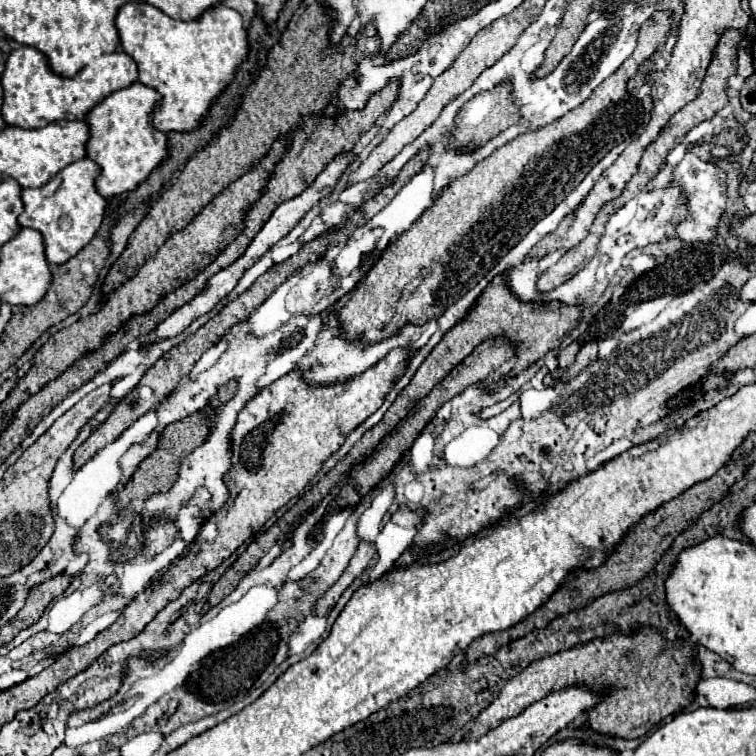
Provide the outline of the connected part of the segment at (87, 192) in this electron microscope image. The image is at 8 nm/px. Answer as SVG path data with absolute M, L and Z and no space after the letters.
M79 159L65 169L61 169L51 181L37 189L23 189L23 213L19 215L21 227L39 229L45 243L45 257L53 265L67 263L75 257L99 231L101 221L105 217L107 199L101 197L95 189L95 177L99 167L91 159Z

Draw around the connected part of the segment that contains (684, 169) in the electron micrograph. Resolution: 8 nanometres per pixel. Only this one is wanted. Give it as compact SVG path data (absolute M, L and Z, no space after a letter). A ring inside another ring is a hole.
M687 153L685 159L673 169L673 183L681 187L681 193L685 195L685 207L687 207L687 217L675 223L675 233L677 239L685 243L713 243L717 233L717 223L721 215L725 213L727 207L727 175L725 171L717 165L717 155L709 161L701 161L697 155Z

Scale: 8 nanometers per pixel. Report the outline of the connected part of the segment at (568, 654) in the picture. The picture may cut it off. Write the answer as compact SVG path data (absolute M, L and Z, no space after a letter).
M643 627L643 631L635 631L631 635L615 631L603 639L593 639L591 643L581 643L579 647L539 659L523 669L503 687L497 699L481 711L471 729L471 739L479 739L503 719L519 715L527 705L543 699L547 693L577 683L585 683L591 689L609 687L609 697L589 711L587 723L591 729L625 739L641 737L665 717L691 705L699 681L701 663L697 661L695 647L687 639L669 641L663 631L651 631L651 627Z

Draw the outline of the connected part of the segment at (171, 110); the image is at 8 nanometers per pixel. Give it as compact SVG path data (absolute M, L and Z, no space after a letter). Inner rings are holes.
M125 3L115 17L115 27L119 31L123 51L133 57L139 69L139 83L161 93L161 103L153 113L153 125L163 131L191 131L199 125L199 119L207 113L209 103L217 97L233 79L237 65L247 57L247 37L243 29L241 15L229 7L213 5L199 19L175 21L157 7L149 3Z

